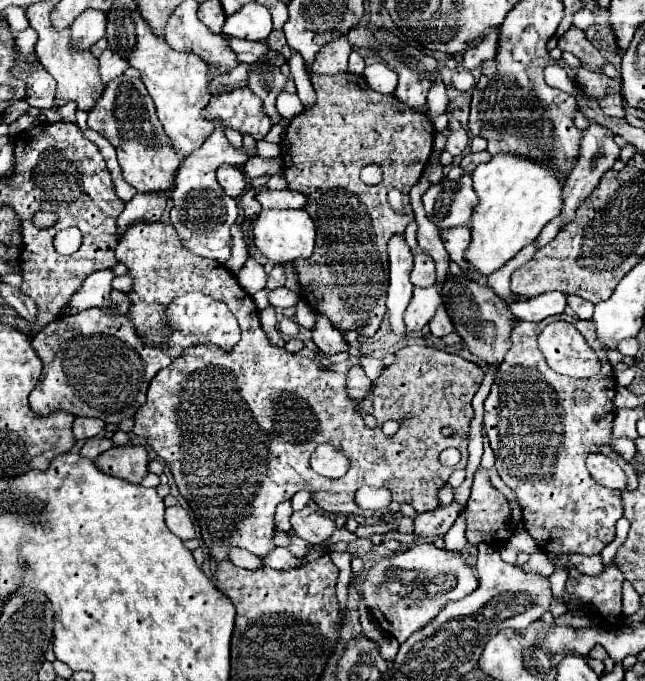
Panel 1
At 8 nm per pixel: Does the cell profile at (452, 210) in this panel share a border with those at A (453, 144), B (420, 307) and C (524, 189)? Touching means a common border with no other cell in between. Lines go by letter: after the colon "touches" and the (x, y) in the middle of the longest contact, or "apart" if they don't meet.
A: apart
B: apart
C: touches (476, 196)

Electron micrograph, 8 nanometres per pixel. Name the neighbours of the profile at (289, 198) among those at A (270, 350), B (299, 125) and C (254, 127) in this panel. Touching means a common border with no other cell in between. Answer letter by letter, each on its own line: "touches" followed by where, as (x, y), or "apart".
A: apart
B: touches (302, 194)
C: apart

